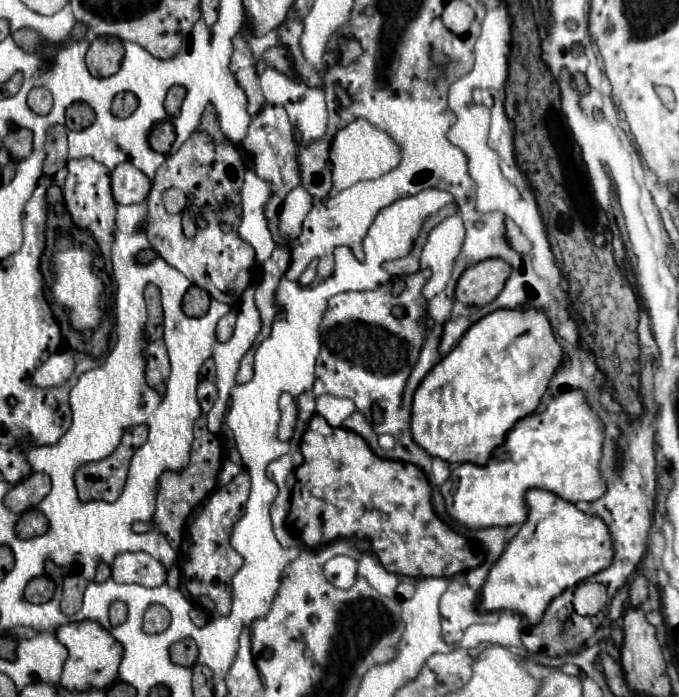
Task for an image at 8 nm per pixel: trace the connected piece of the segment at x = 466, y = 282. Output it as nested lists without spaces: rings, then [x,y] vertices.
[[[483,260],[467,268],[455,288],[455,300],[465,306],[489,304],[505,286],[511,274],[511,266],[503,260]]]

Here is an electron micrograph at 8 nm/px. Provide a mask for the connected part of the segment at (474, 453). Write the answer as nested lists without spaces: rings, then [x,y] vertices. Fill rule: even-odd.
[[[535,308],[525,310],[495,310],[475,322],[461,338],[461,342],[423,378],[413,396],[411,432],[429,456],[441,458],[449,464],[487,464],[491,452],[503,444],[509,428],[535,412],[543,392],[547,390],[549,376],[563,362],[563,348],[555,340],[549,320]]]

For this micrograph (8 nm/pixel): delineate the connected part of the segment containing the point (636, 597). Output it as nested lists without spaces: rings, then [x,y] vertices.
[[[637,576],[633,582],[631,582],[631,588],[629,588],[629,604],[633,608],[641,606],[643,602],[647,600],[647,580],[643,576]]]

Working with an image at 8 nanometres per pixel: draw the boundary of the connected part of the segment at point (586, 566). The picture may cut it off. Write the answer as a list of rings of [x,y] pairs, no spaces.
[[[545,490],[525,494],[527,520],[521,530],[507,542],[499,560],[491,566],[489,576],[479,592],[479,612],[509,610],[537,624],[553,598],[563,590],[577,586],[581,580],[601,572],[613,560],[609,530],[597,516],[579,512],[575,504],[561,500]]]

